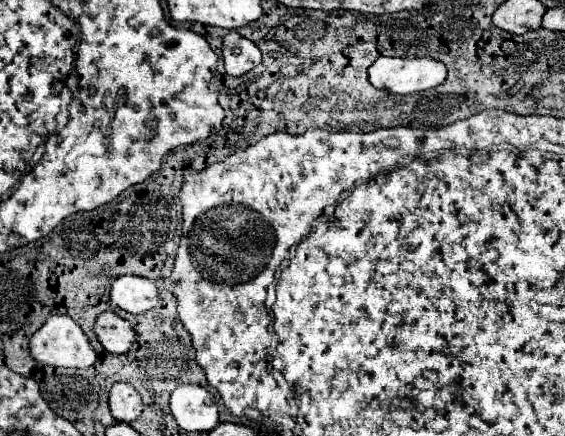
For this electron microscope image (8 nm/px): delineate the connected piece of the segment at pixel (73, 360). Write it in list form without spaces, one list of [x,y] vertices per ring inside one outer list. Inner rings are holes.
[[[49,316],[31,338],[31,356],[39,364],[63,368],[89,368],[97,352],[81,326],[69,316]]]

